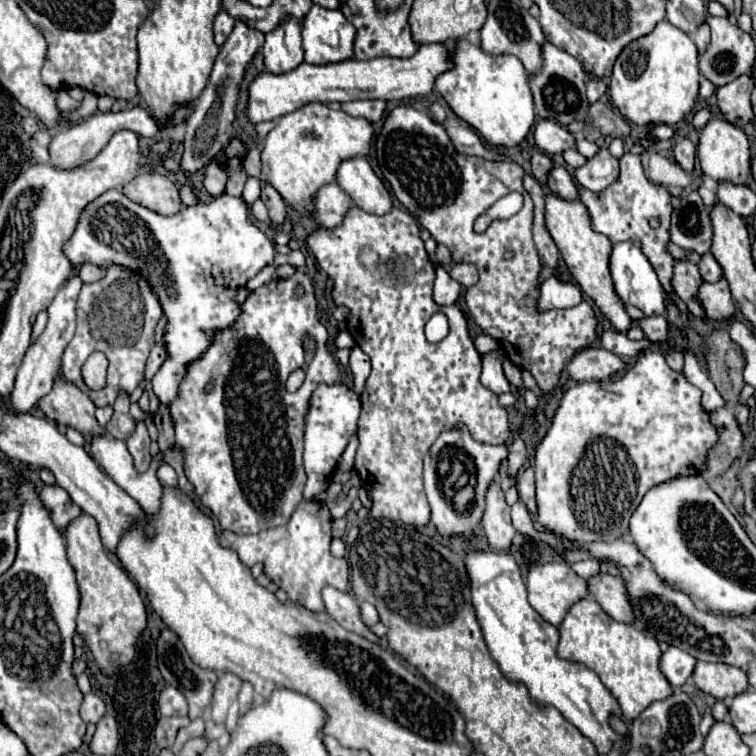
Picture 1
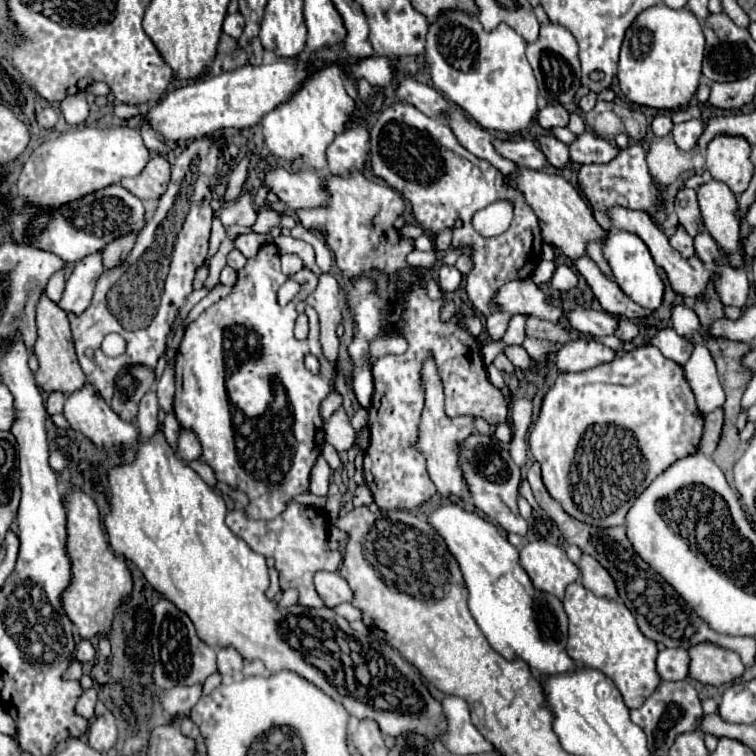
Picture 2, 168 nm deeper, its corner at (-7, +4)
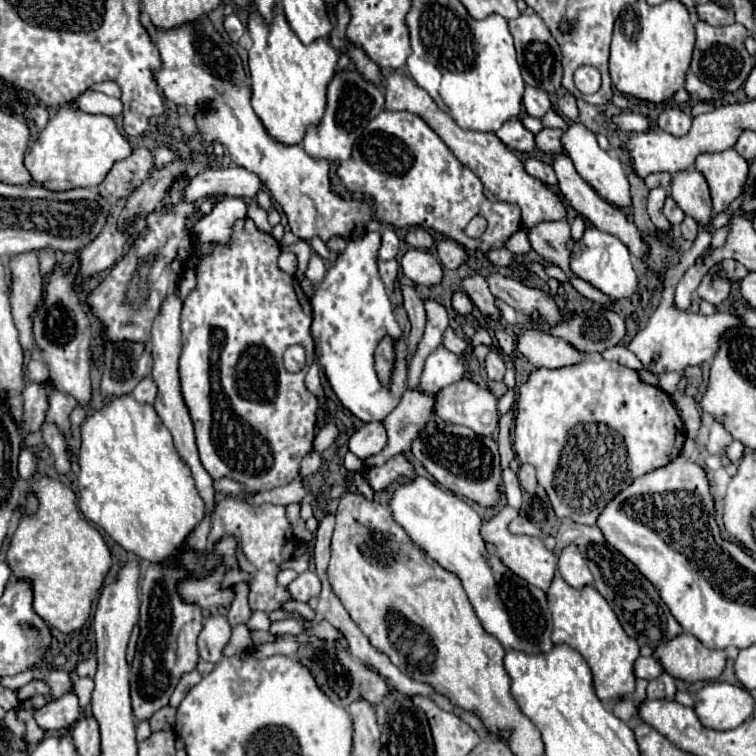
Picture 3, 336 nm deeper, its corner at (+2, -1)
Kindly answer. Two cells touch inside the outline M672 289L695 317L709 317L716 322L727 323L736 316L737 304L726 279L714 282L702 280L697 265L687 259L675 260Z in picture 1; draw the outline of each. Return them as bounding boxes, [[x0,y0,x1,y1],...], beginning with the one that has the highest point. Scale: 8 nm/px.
[[672,259,705,319],[696,278,737,323]]

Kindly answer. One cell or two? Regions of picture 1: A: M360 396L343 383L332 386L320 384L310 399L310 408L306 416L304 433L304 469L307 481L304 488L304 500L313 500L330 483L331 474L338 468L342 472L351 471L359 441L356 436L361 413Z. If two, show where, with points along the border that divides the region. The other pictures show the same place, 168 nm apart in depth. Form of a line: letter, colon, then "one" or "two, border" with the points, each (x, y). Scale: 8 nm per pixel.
A: two, border (355, 435), (353, 434), (348, 439), (338, 456), (336, 461), (337, 467)

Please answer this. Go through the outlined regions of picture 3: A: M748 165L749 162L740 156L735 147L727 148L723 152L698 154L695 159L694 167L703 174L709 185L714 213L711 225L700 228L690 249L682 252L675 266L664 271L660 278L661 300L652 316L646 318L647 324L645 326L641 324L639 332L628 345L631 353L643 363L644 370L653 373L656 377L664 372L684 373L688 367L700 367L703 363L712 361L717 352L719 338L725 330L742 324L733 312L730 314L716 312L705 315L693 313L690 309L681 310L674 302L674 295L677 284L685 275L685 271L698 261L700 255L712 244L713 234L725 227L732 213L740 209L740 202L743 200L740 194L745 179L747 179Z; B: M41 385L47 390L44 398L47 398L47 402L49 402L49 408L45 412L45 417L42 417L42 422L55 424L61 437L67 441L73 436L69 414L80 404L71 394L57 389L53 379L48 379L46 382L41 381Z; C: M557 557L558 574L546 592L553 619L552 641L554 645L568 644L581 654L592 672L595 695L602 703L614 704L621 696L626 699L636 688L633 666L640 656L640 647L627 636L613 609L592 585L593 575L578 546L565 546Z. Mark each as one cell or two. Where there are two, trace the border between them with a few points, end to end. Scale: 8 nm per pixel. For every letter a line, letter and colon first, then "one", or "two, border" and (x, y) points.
A: two, border (740, 195), (726, 209), (714, 215)
B: one
C: two, border (558, 574), (574, 587), (579, 588), (585, 584), (591, 585)

